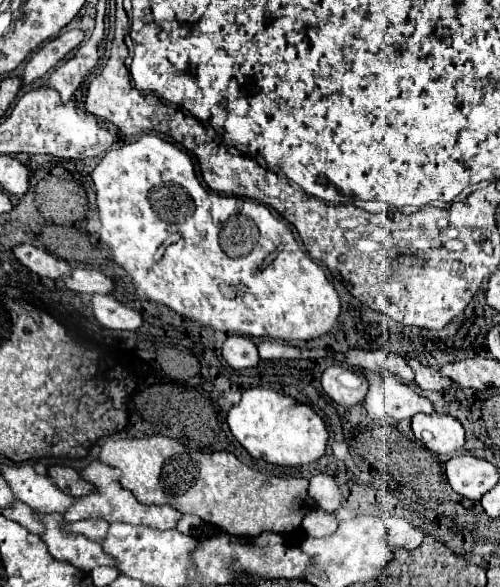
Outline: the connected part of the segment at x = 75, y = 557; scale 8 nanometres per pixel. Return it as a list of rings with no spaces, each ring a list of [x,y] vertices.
[[[40,515],[40,519],[46,523],[42,539],[56,559],[70,561],[82,571],[92,571],[96,565],[118,567],[118,561],[114,561],[114,557],[108,557],[108,553],[102,551],[100,543],[94,543],[84,535],[64,531],[60,527],[58,515]]]

